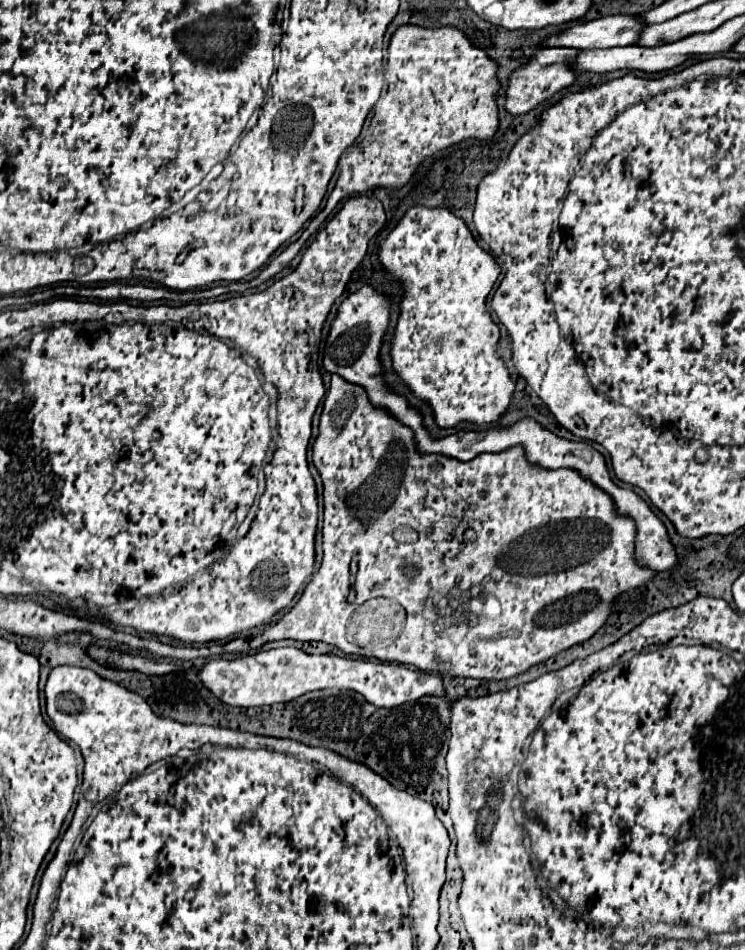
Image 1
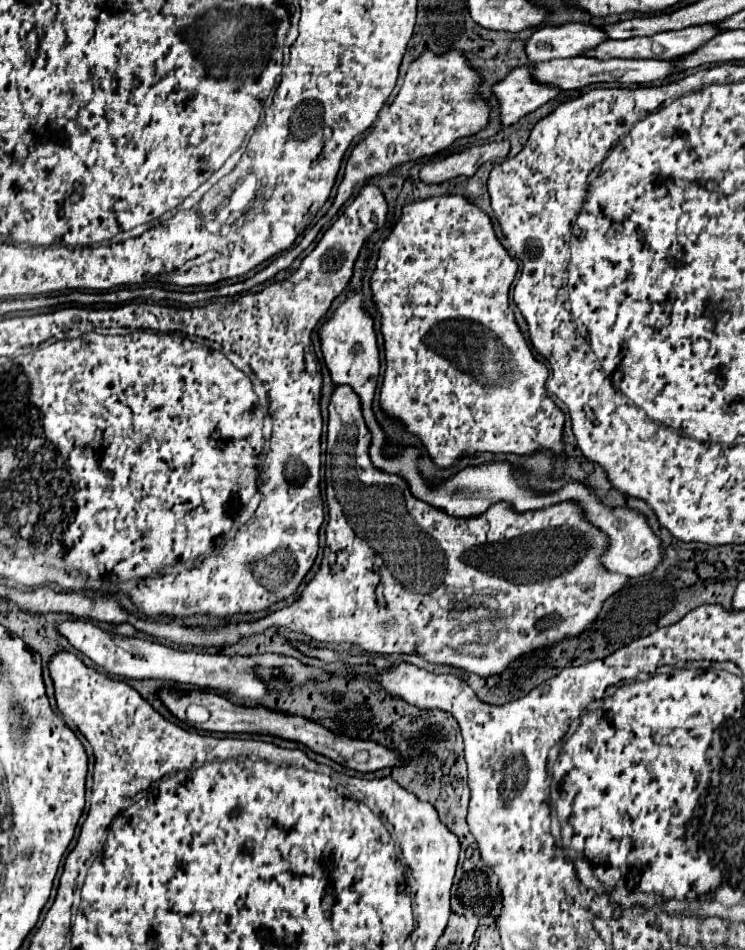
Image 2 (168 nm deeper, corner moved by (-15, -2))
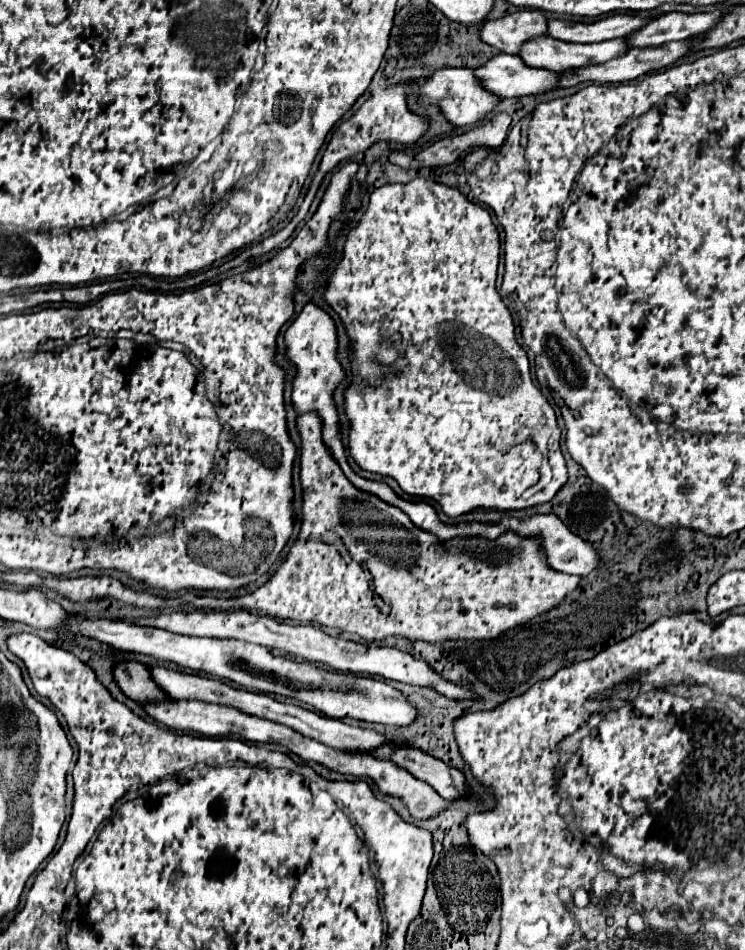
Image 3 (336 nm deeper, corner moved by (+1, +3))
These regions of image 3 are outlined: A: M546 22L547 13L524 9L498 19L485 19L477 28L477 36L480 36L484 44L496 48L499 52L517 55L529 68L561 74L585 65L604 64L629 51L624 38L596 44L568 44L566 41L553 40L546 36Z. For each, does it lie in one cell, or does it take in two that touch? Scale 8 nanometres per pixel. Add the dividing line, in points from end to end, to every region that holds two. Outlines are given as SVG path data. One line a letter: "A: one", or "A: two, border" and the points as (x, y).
A: two, border (545, 36), (529, 37), (516, 51), (517, 54)

